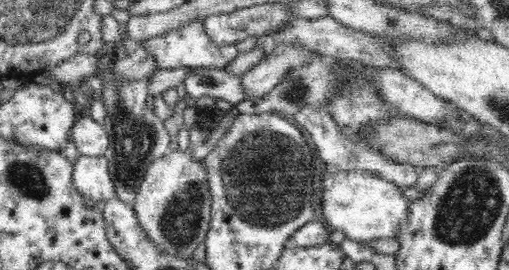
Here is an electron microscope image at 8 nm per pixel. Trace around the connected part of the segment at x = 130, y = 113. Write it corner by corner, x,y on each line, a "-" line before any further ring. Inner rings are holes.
115,57
113,59
113,64
108,64
104,70
99,72
99,78
103,81
104,86
101,94
104,96
104,105
106,107
106,111
108,112
108,115
106,116
106,122
105,122
105,128
107,130
107,133
110,136
110,143
109,147
107,148
107,151
105,152
105,157
108,159
108,164
109,164
109,174
112,180
112,183
114,184
115,187
115,193
116,193
116,198
123,200
124,202
134,202
136,200
136,197
138,195
139,189
140,189
140,184
141,181
144,180
144,176
146,173
146,168
148,168
148,164
152,162
152,160
156,160
156,158
160,158
160,156
164,156
165,152
169,150
170,146
170,136
168,135
168,131
166,131
166,128
164,126
164,122
154,114
152,110
148,110
147,108
147,98
148,98
148,84
149,80
148,78
144,78
144,80
138,80
136,82
118,82
118,84
113,84
111,82
111,79
113,78
113,74
111,74
111,69
114,66
115,62

